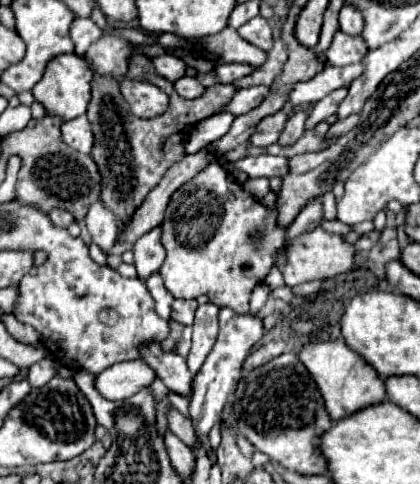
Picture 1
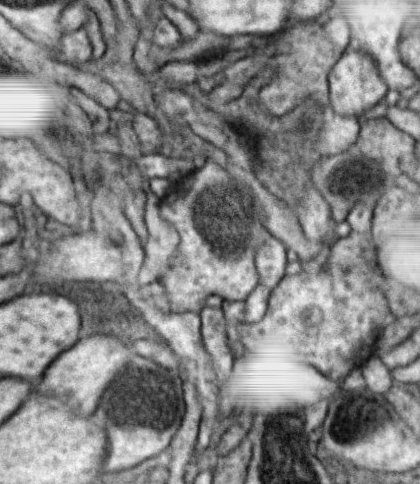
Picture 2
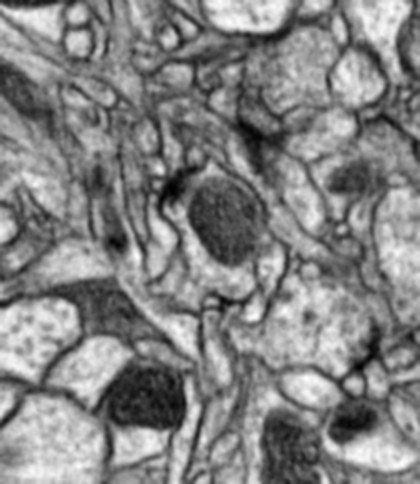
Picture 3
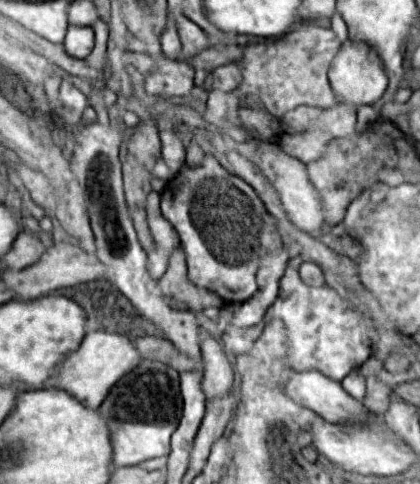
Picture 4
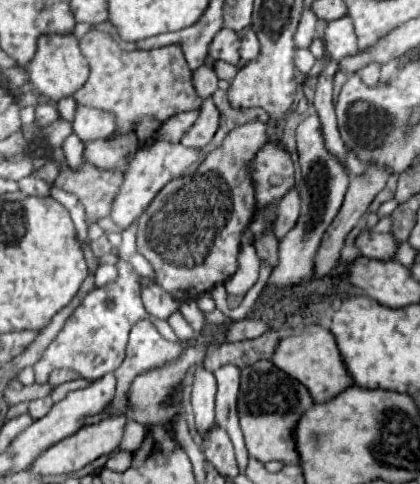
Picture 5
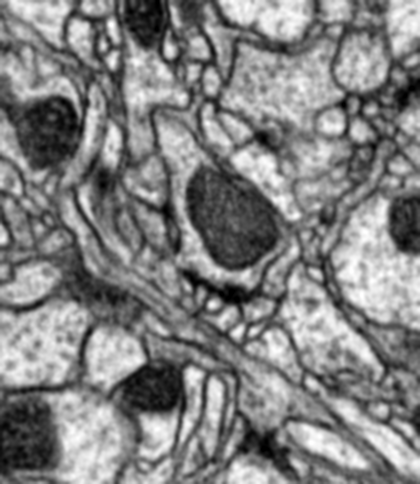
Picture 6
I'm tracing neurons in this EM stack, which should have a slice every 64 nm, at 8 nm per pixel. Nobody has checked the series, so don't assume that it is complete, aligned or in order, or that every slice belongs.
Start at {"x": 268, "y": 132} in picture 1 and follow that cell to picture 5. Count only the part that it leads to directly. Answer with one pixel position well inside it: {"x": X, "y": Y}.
{"x": 273, "y": 176}

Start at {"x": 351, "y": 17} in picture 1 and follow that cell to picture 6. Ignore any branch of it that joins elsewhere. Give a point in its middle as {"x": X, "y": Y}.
{"x": 96, "y": 6}

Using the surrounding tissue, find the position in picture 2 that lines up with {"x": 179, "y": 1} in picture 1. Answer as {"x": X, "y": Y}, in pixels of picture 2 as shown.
{"x": 240, "y": 1}

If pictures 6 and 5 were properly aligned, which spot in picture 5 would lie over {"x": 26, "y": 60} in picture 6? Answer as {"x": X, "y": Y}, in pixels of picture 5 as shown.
{"x": 393, "y": 60}

